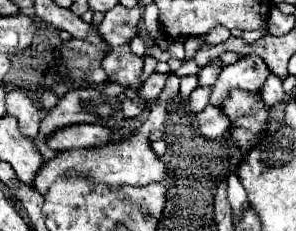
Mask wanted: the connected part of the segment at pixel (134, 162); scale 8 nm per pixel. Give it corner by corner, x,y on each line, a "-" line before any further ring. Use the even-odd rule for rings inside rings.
169,78
166,88
159,95
155,107
149,111
149,119
147,123
143,123
133,135
129,135
127,139
113,139
107,145
101,147
89,147
89,149
69,149
69,151
61,151
57,153
55,159
45,161
41,171
37,173
35,179
35,191
39,191
41,195
47,193
49,185
55,181
55,177
63,177
67,173
67,169
75,169
79,173
87,173
87,177
91,177
91,181
99,181
105,185
137,185
143,187
147,183
155,183
161,181
165,177
165,165
161,161
161,157
157,157
157,153
151,149
151,141
149,141
149,133
159,129
163,119
165,119
165,103
178,92
180,86
180,78

